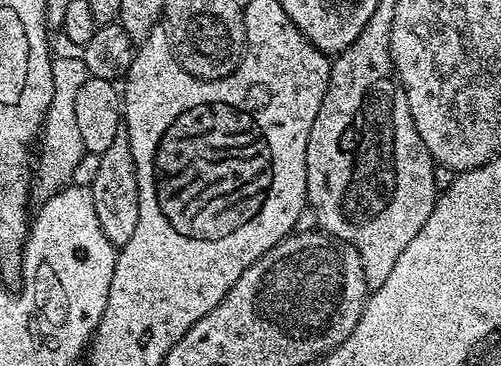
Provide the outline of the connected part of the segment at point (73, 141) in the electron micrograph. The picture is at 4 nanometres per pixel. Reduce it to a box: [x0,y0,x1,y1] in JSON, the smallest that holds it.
[31,55,87,205]

